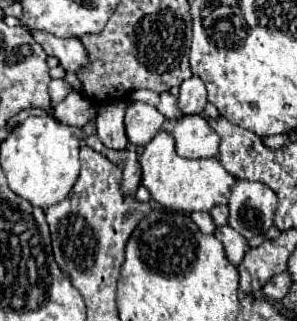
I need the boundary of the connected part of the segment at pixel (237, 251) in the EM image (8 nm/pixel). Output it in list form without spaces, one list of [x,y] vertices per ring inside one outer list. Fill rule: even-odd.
[[[224,225],[224,227],[218,227],[216,233],[214,233],[222,243],[224,243],[224,251],[226,251],[226,257],[230,259],[232,265],[240,265],[244,255],[246,255],[246,249],[248,249],[248,241],[236,231],[232,229],[230,225]]]

